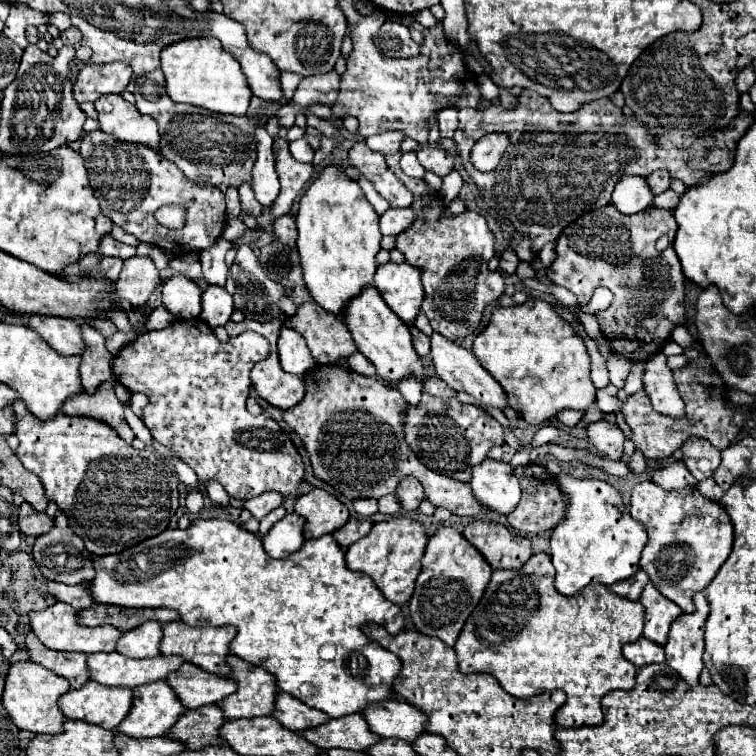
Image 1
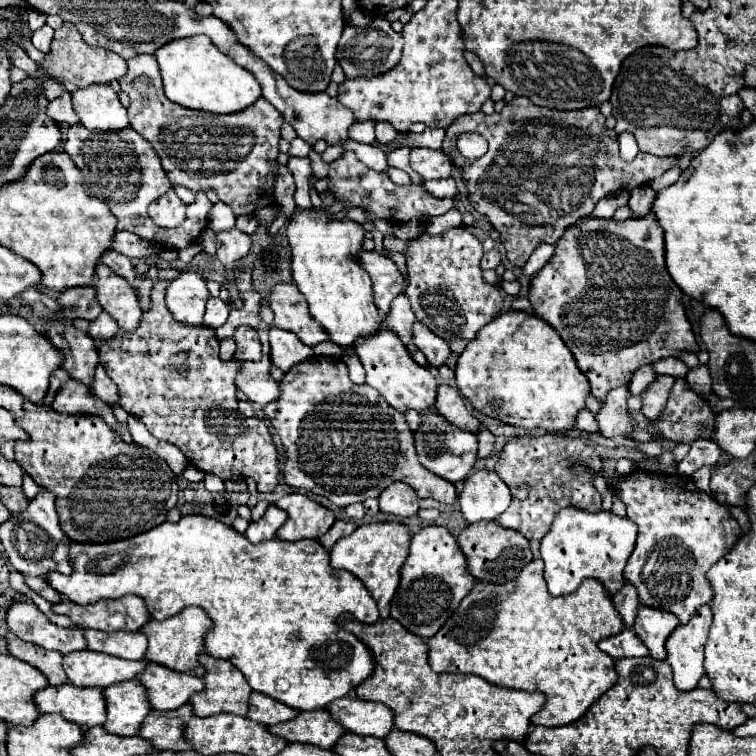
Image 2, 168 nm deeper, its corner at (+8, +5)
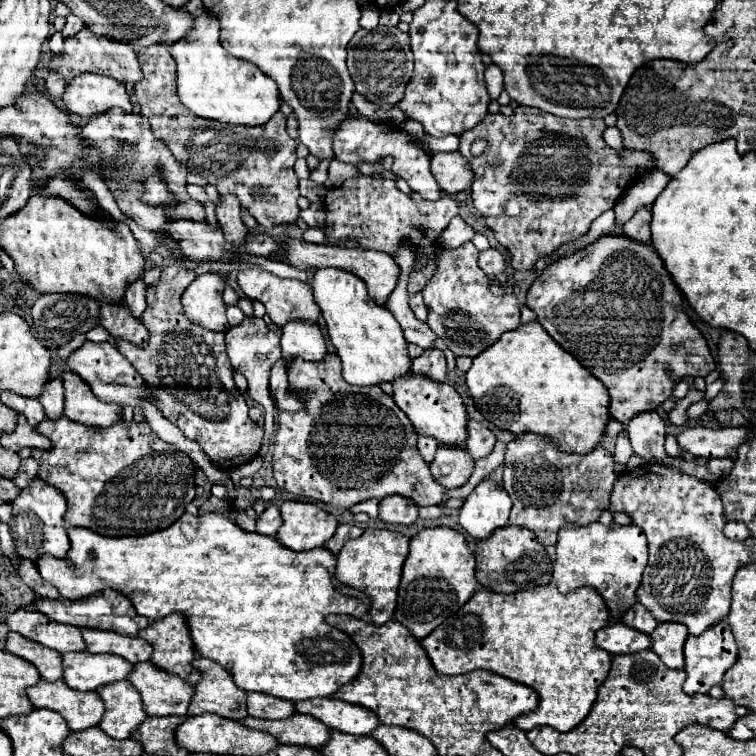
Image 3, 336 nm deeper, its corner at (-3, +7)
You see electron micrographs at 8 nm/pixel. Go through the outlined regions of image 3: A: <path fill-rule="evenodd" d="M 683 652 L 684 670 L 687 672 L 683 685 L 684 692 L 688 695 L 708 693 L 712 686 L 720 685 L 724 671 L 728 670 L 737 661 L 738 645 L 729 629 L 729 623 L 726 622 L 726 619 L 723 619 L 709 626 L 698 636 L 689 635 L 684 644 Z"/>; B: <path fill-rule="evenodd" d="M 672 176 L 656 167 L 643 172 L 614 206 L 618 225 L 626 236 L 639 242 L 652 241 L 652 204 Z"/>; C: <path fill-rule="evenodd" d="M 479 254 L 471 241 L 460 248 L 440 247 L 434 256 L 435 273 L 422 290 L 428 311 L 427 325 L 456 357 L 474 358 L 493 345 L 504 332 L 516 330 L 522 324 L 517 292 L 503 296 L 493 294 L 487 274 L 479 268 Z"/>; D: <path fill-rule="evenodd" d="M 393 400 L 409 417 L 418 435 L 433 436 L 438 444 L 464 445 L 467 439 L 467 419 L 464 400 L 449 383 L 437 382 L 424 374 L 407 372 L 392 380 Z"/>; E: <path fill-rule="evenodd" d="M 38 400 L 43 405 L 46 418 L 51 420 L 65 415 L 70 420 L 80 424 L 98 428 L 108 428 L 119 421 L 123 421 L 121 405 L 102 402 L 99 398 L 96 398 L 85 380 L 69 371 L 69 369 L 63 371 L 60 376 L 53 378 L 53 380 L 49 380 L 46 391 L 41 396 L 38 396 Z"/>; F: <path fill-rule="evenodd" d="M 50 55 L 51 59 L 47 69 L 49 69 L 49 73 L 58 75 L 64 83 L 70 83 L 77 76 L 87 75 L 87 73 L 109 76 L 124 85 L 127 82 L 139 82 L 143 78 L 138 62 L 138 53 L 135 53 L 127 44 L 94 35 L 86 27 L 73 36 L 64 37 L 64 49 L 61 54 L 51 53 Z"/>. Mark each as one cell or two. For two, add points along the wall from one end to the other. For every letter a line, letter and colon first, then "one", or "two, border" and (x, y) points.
A: one
B: two, border (651, 205), (642, 205), (620, 226)
C: one
D: one
E: two, border (60, 374), (63, 384), (64, 414)
F: one

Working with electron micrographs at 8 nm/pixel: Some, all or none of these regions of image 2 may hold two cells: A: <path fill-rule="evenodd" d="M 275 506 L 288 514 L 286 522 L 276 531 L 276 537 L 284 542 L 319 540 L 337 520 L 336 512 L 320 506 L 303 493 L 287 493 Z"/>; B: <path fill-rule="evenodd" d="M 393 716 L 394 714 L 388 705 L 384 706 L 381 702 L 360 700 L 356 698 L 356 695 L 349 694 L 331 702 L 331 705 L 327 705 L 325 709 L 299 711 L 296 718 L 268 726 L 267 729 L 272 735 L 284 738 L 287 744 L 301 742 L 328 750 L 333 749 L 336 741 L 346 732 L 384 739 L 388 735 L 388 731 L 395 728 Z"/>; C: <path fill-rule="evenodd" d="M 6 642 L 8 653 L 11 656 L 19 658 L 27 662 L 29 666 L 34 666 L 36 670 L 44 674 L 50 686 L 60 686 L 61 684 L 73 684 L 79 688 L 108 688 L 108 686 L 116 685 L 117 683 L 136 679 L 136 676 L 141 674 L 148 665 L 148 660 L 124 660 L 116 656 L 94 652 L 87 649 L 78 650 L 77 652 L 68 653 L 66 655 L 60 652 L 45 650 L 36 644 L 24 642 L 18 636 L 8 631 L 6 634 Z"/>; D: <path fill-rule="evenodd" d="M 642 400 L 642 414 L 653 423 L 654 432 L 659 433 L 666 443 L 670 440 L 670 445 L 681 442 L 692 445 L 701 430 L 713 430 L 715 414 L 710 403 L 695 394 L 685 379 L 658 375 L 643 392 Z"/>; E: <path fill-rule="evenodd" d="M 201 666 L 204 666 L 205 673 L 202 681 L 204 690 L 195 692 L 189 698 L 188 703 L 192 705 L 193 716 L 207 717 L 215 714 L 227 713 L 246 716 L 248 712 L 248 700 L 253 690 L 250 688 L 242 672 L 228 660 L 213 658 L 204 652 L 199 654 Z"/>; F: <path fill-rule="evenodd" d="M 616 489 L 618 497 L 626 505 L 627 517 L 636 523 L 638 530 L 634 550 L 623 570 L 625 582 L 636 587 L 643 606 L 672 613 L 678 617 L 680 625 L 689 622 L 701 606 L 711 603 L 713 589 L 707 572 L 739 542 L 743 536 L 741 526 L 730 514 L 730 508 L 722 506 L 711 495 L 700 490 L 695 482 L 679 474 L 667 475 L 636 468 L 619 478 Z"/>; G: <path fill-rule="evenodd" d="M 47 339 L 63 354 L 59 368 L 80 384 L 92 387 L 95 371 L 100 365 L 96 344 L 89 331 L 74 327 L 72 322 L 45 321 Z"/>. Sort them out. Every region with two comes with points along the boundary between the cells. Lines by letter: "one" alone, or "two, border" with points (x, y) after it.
A: one
B: two, border (326, 708), (329, 715), (347, 731)
C: two, border (63, 655), (61, 665), (68, 682)
D: two, border (676, 379), (669, 391), (663, 413), (652, 422)
E: one
F: one
G: one

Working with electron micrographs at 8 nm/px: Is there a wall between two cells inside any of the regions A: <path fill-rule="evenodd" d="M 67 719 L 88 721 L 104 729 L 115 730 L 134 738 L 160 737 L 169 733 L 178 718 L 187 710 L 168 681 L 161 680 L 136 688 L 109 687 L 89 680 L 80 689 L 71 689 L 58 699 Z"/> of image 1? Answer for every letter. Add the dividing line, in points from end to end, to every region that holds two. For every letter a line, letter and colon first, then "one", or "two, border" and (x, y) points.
A: two, border (133, 688), (131, 706), (117, 725), (116, 730)

